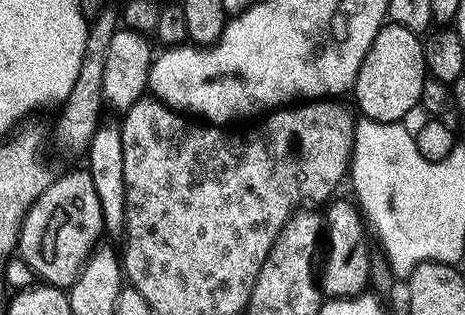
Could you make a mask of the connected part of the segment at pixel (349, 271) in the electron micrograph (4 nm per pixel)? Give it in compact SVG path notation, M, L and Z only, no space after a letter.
M335 197L324 210L324 238L325 241L330 241L330 251L326 254L326 267L323 270L321 267L320 270L320 289L326 298L351 298L363 293L372 282L370 276L372 257L370 258L370 246L366 243L367 223L357 201L350 199L349 202L342 197Z

